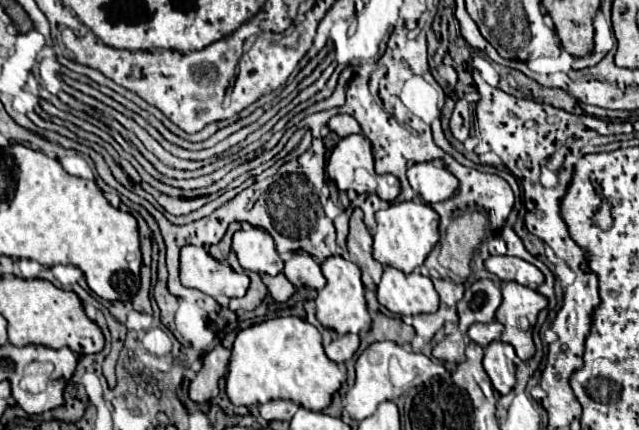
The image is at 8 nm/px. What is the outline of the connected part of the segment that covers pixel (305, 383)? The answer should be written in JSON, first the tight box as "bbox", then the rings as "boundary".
{"bbox":[227,316,345,412],"boundary":[[[297,316],[277,317],[241,330],[231,352],[227,396],[235,406],[285,398],[311,412],[321,412],[331,404],[331,396],[345,380],[339,366],[327,358],[319,330]]]}

